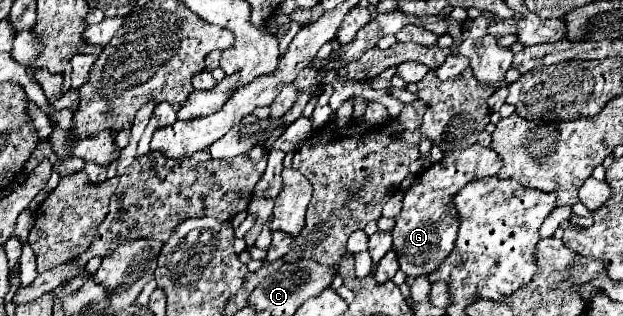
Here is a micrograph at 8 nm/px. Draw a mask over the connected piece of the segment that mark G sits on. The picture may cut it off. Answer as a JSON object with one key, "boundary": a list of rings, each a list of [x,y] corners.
{"boundary":[[[473,144],[465,150],[445,152],[441,162],[423,170],[415,178],[411,188],[405,192],[403,208],[395,218],[395,228],[391,232],[393,250],[397,252],[399,266],[407,276],[415,278],[439,268],[445,256],[449,256],[457,236],[457,214],[453,212],[453,204],[449,204],[451,196],[471,180],[483,176],[495,176],[499,168],[501,168],[501,160],[491,148]]]}

